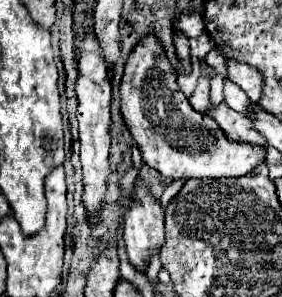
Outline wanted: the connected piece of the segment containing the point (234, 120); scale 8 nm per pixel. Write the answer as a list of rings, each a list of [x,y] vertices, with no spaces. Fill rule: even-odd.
[[[222,103],[216,109],[210,109],[210,115],[218,121],[220,129],[226,133],[226,137],[230,137],[230,141],[242,141],[248,145],[266,147],[266,139],[254,129],[252,121],[248,117],[236,113],[228,105]]]

